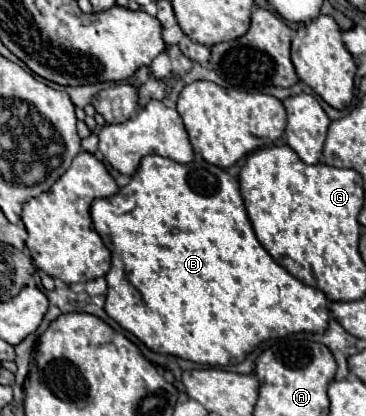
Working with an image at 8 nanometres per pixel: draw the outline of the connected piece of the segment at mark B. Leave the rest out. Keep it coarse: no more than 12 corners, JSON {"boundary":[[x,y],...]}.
{"boundary":[[145,156],[91,204],[105,312],[241,364],[329,298],[259,244],[239,182]]}

